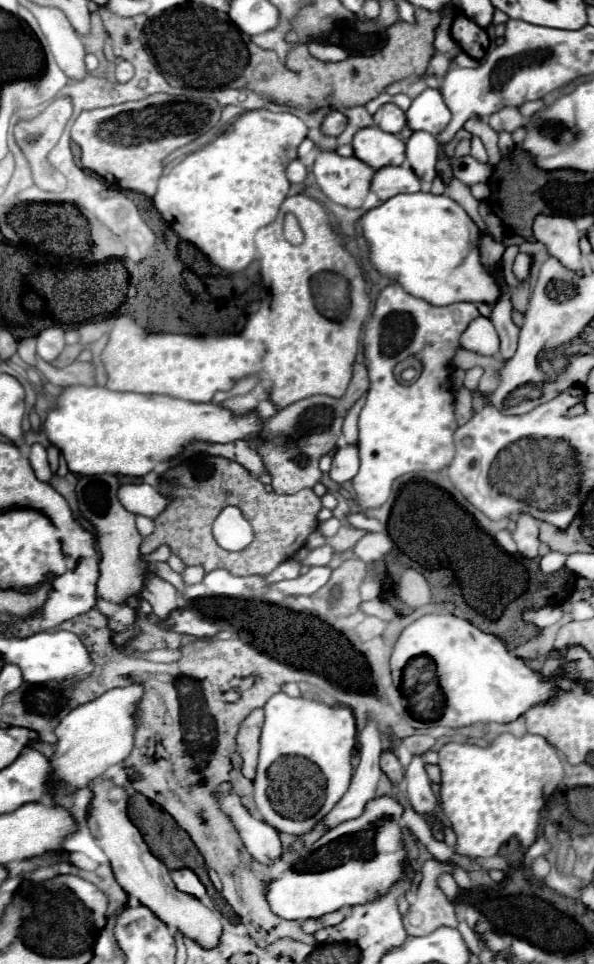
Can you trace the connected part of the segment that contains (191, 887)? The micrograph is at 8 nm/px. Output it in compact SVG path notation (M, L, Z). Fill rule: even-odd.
M175 869L175 871L171 871L171 879L175 881L175 885L177 885L179 891L191 893L191 895L195 895L197 899L201 899L205 905L213 907L211 897L207 895L205 885L199 881L199 877L195 875L193 869Z

